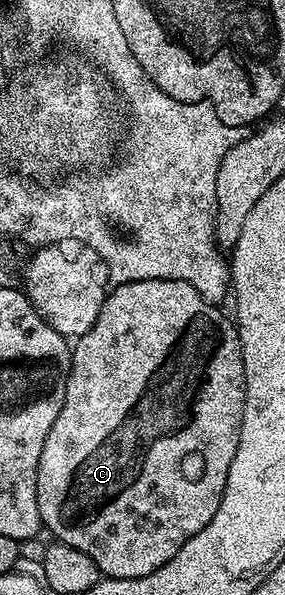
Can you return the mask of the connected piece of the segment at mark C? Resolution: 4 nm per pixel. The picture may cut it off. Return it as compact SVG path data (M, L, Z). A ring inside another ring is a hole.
M148 279L118 283L106 294L99 309L99 317L95 317L95 325L91 325L91 329L87 329L87 333L72 344L63 409L59 409L55 425L51 425L51 433L47 433L47 441L43 441L43 453L39 457L37 500L41 522L47 531L49 527L52 538L87 553L87 557L95 561L102 576L111 579L142 579L155 573L155 569L167 565L167 561L171 561L171 557L175 557L182 545L195 537L195 533L199 533L199 529L206 527L211 517L215 517L215 509L219 509L219 501L227 485L227 473L231 469L231 461L235 461L245 408L245 370L241 342L234 320L230 316L228 319L221 309L206 301L194 287L187 285L187 281Z

